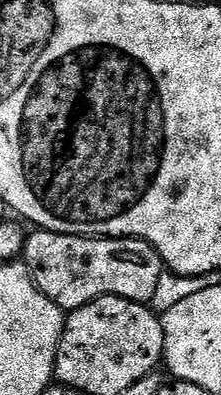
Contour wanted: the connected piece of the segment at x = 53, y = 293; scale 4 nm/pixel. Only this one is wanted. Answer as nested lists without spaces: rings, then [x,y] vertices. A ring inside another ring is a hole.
[[[40,228],[31,232],[26,234],[23,242],[22,264],[26,265],[31,281],[40,293],[44,293],[59,309],[79,309],[98,297],[120,297],[144,303],[153,301],[154,291],[165,272],[165,266],[159,258],[159,252],[147,241],[138,237],[74,237]]]

